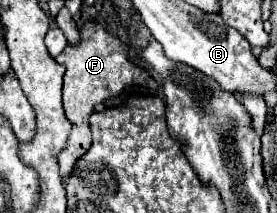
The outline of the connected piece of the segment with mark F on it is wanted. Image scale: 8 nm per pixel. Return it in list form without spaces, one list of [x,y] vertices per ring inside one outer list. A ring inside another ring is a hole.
[[[86,22],[80,30],[82,42],[76,46],[66,46],[64,54],[56,56],[56,62],[66,66],[64,74],[64,90],[62,90],[62,102],[64,102],[64,112],[66,118],[72,122],[72,132],[66,150],[62,150],[58,164],[60,164],[60,178],[62,182],[68,182],[72,176],[72,170],[76,162],[88,152],[92,146],[90,138],[90,114],[94,112],[94,106],[100,102],[106,102],[108,98],[120,96],[126,88],[133,86],[145,86],[153,90],[157,89],[157,84],[152,79],[142,82],[136,74],[142,74],[138,66],[134,66],[124,50],[124,44],[102,24],[96,22]]]

